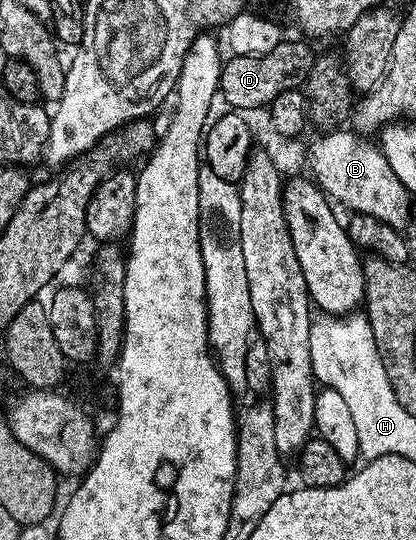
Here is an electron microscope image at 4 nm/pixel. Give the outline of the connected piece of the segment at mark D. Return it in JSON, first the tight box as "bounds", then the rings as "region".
{"bounds":[219,42,316,113],"region":[[[280,42],[270,53],[262,57],[242,57],[232,55],[223,60],[220,68],[219,94],[224,95],[229,108],[241,113],[249,113],[255,107],[267,108],[278,97],[278,93],[286,93],[303,88],[310,69],[314,65],[316,55],[304,43]]]}

